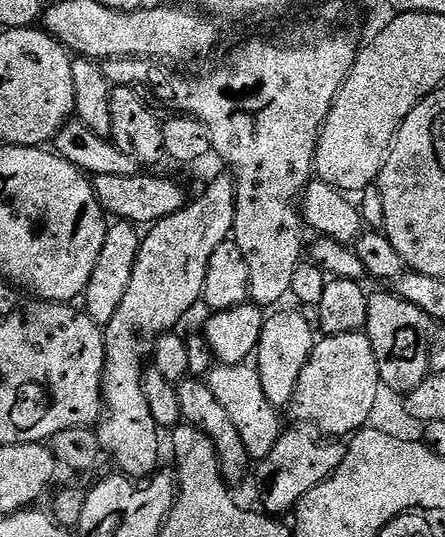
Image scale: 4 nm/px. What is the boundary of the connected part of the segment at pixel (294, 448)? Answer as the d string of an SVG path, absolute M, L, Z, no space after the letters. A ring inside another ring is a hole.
M298 423L293 426L287 426L281 432L272 451L256 467L256 475L258 471L258 479L263 487L261 510L275 517L289 516L297 508L302 495L325 479L330 479L332 473L340 469L340 461L344 461L346 456L347 444L341 438L325 435L313 423Z

